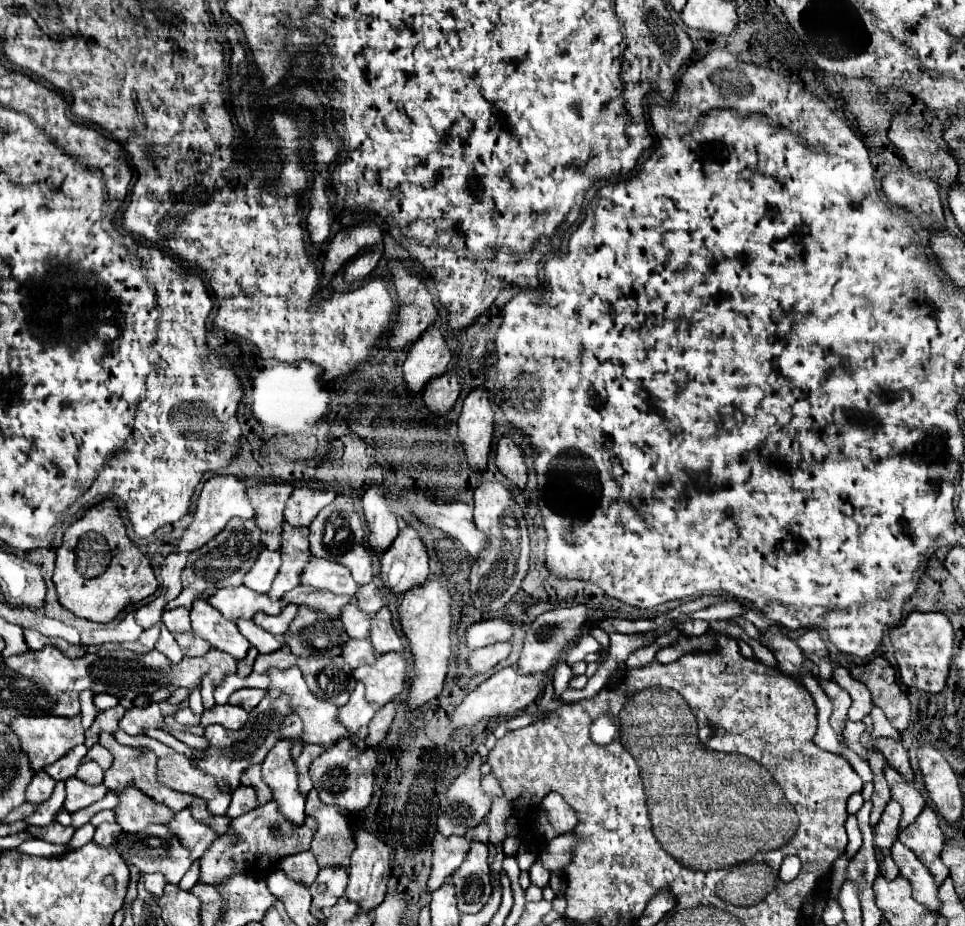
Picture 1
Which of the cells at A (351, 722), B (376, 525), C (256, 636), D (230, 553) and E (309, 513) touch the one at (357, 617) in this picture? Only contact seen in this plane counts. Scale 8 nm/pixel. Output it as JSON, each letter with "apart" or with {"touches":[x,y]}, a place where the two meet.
{"A":"apart","B":"apart","C":"apart","D":"apart","E":"apart"}

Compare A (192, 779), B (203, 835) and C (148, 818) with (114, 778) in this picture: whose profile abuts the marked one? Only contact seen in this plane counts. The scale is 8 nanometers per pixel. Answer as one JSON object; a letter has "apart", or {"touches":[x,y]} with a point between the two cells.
{"A":{"touches":[169,786]},"B":{"touches":[210,826]},"C":{"touches":[148,796]}}

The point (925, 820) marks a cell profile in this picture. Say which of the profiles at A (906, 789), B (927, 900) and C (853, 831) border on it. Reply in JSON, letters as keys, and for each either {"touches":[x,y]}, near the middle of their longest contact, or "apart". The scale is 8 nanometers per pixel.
{"A":{"touches":[914,819]},"B":{"touches":[919,860]},"C":"apart"}

